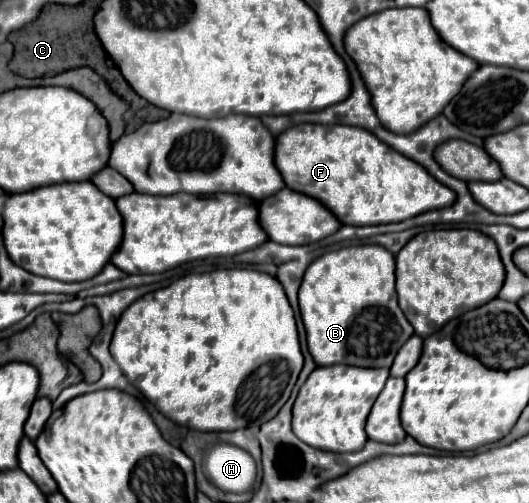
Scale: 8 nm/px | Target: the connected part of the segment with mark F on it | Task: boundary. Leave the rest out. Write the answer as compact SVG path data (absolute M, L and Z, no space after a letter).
M298 124L276 138L276 168L290 190L320 200L342 224L402 222L420 212L448 208L456 194L428 176L420 164L400 156L382 140L352 126Z

